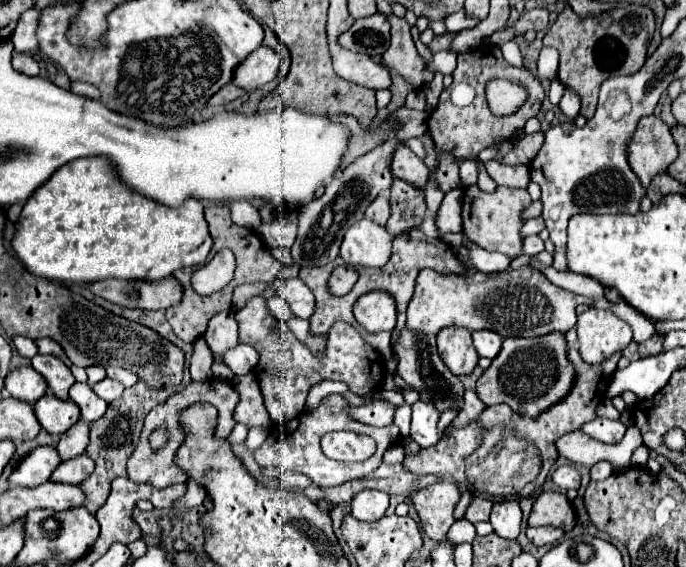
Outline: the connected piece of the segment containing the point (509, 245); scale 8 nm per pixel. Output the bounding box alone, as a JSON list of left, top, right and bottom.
[463,184,532,258]

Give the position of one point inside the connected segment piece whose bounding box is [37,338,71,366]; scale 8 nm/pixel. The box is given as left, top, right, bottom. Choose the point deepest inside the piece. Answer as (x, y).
(48, 346)

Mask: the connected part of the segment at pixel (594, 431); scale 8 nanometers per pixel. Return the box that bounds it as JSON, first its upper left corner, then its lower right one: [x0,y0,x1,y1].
[579,418,625,444]

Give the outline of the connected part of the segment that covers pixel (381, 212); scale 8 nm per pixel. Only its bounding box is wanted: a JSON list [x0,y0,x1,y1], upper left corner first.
[365,196,389,226]

